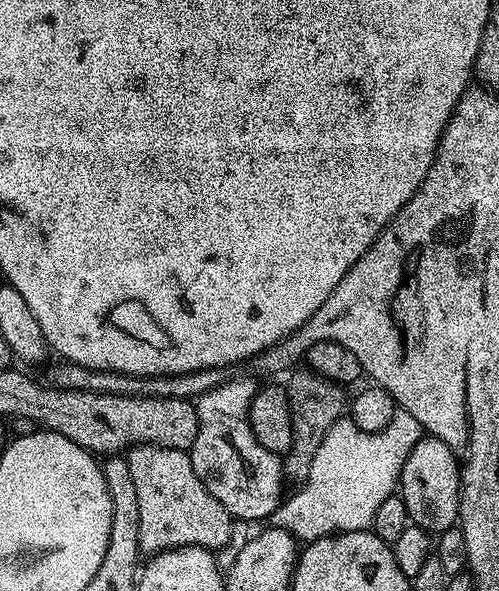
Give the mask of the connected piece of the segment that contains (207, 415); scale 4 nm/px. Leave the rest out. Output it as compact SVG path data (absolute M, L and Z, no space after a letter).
M229 380L219 383L215 390L196 397L199 434L189 449L191 466L199 474L199 482L219 501L234 521L265 520L281 505L281 487L287 484L282 457L259 446L259 438L251 430L249 407L259 387L258 381Z

